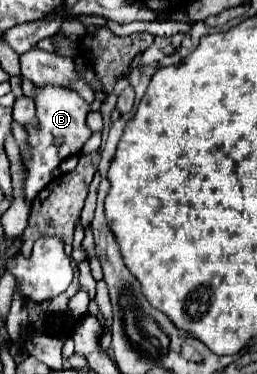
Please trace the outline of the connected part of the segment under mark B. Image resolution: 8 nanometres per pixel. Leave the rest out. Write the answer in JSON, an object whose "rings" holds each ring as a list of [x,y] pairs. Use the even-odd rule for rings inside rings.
{"rings":[[[43,85],[35,89],[35,109],[37,109],[37,125],[27,125],[27,143],[31,147],[31,155],[23,161],[25,169],[25,183],[23,183],[23,199],[33,201],[35,195],[53,179],[53,169],[71,155],[79,155],[83,145],[89,141],[93,131],[87,127],[85,117],[91,111],[89,103],[79,97],[73,89],[61,85]]]}

